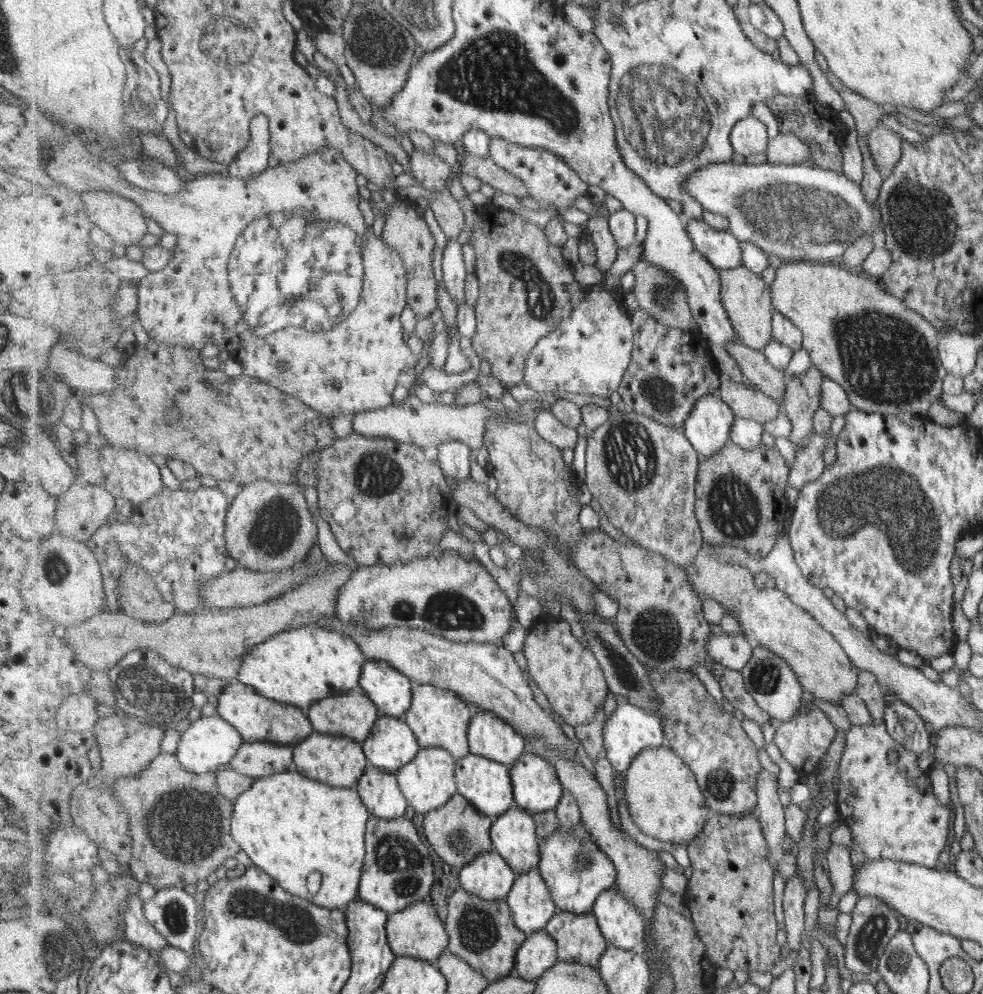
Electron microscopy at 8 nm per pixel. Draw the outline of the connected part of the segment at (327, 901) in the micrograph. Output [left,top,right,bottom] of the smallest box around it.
[232,769,371,909]

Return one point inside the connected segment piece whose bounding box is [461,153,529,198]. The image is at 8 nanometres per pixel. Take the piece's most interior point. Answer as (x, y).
(484, 168)

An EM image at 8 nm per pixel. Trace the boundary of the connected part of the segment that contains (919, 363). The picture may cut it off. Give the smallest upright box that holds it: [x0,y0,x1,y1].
[771,260,946,417]

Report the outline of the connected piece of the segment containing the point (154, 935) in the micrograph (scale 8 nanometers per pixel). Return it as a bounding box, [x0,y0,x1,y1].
[123,896,168,953]

